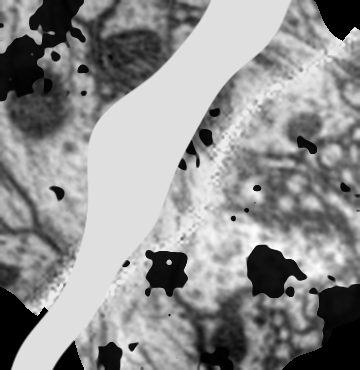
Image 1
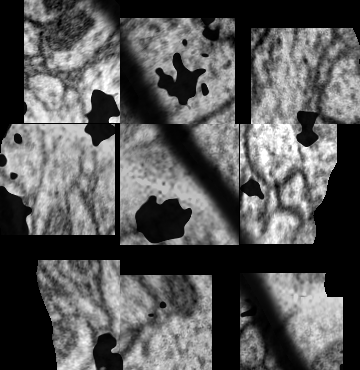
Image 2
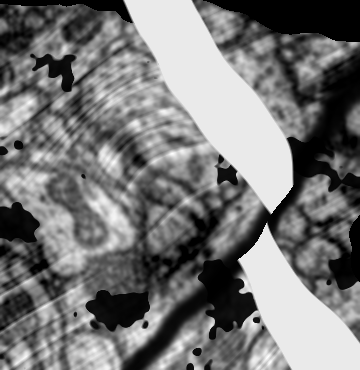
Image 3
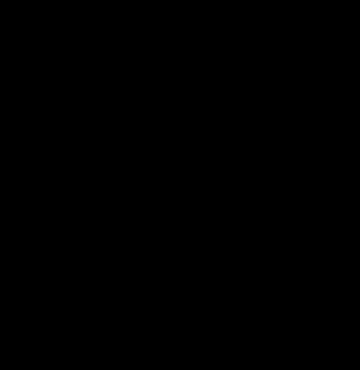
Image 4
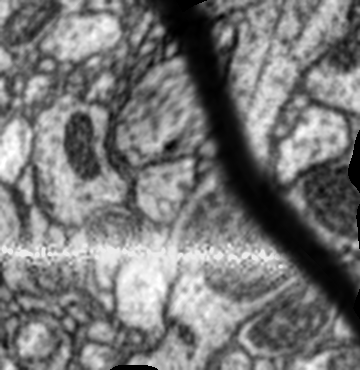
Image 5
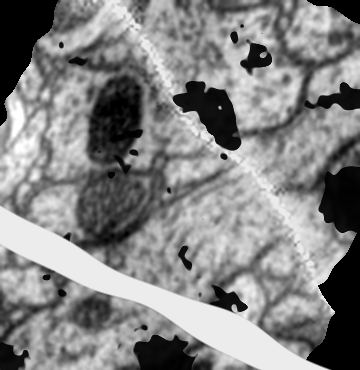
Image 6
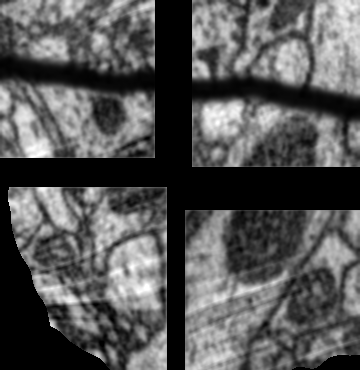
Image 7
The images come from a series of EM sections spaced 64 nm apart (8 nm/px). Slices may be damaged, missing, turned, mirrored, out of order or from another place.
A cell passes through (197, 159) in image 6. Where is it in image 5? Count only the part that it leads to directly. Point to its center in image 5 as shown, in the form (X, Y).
(161, 184)

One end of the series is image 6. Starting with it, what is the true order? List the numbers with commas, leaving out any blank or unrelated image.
6, 2, 3, 1, 7, 5

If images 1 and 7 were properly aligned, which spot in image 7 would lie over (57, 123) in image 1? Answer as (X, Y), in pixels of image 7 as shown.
(275, 143)

